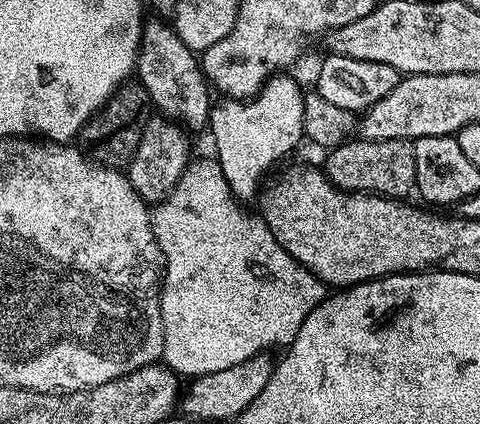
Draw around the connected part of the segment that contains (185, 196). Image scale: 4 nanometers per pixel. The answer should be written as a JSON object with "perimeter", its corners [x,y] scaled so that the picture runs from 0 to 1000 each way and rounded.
{"perimeter":[[[435,380],[425,394],[404,394],[400,389],[385,401],[383,415],[371,427],[371,436],[363,443],[358,458],[315,500],[317,545],[325,552],[325,566],[333,580],[333,597],[342,618],[338,630],[338,675],[333,679],[333,726],[338,729],[338,767],[342,769],[342,835],[338,847],[352,875],[369,887],[392,884],[390,889],[444,884],[463,870],[479,870],[481,866],[494,866],[506,856],[531,849],[540,840],[533,835],[548,818],[600,821],[613,804],[613,795],[621,795],[621,776],[629,776],[629,757],[638,757],[644,738],[679,700],[679,670],[673,658],[667,658],[656,642],[631,630],[569,559],[556,533],[542,531],[542,535],[531,535],[529,528],[517,526],[506,502],[500,500],[502,481],[492,462],[483,458],[479,436],[471,427],[456,384]]]}

